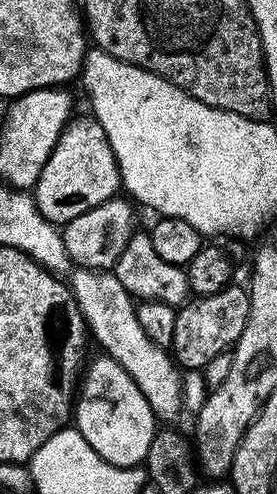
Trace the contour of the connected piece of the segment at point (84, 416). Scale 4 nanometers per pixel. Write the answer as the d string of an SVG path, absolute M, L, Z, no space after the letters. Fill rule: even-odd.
M99 357L92 363L89 361L83 371L82 385L74 402L75 429L102 460L115 466L141 465L157 432L158 419L131 376L113 358Z

